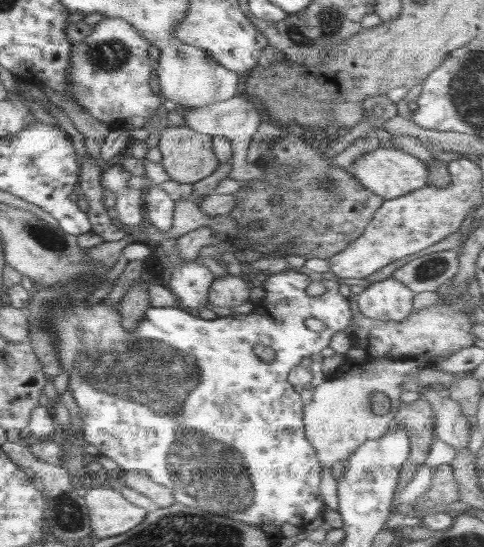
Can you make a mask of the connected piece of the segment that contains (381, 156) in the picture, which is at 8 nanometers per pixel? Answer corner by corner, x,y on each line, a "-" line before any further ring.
378,148
367,154
359,155
351,164
351,174
367,190
374,192
384,200
405,196
417,188
430,186
428,182
429,171
427,164
416,156
407,154
397,148

